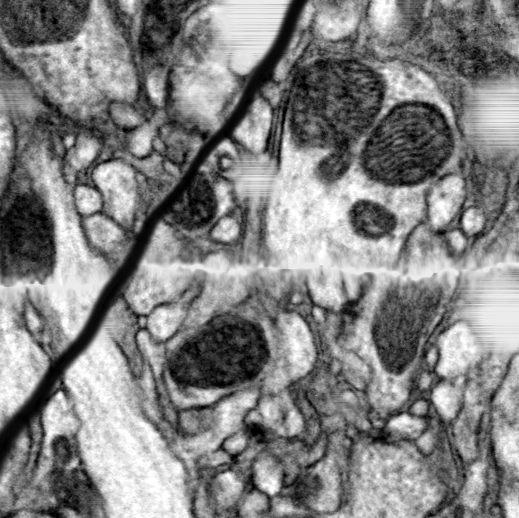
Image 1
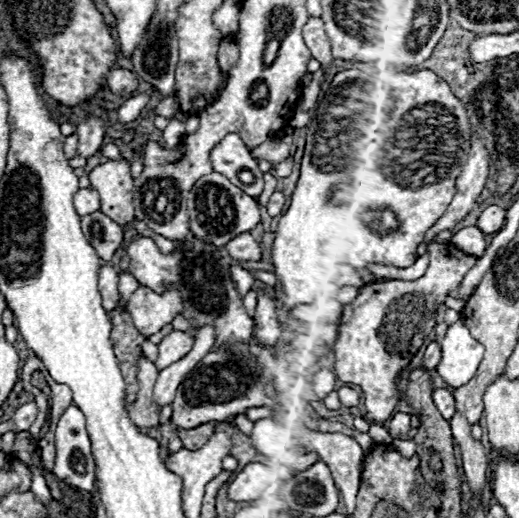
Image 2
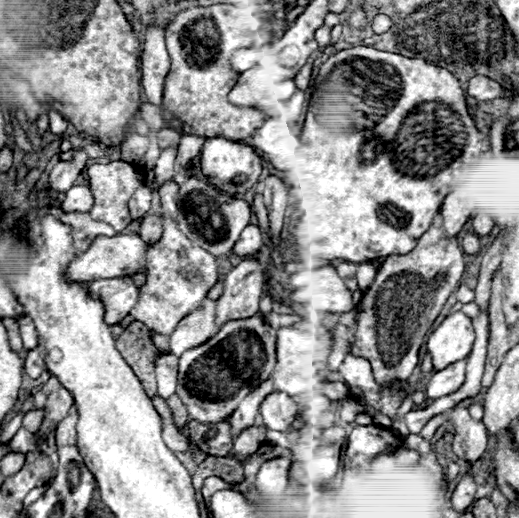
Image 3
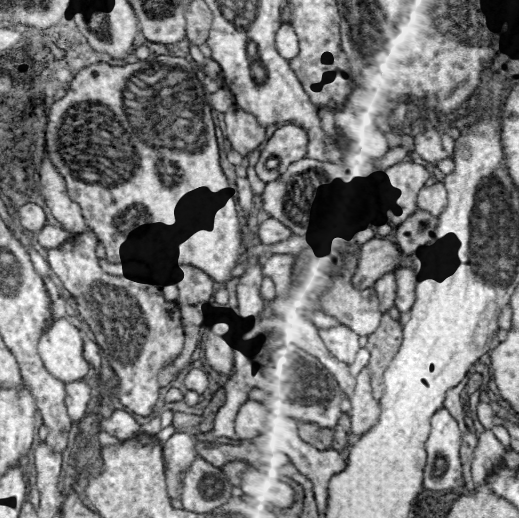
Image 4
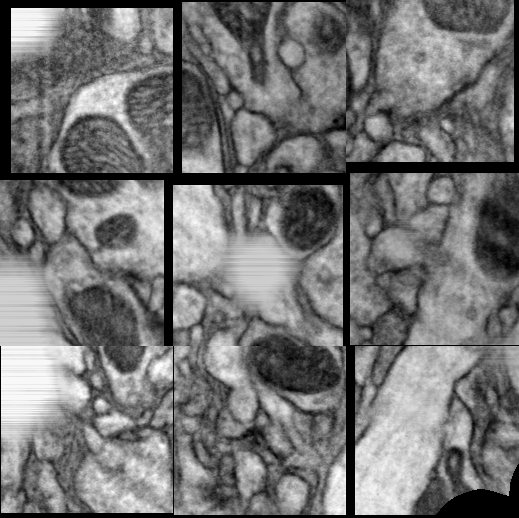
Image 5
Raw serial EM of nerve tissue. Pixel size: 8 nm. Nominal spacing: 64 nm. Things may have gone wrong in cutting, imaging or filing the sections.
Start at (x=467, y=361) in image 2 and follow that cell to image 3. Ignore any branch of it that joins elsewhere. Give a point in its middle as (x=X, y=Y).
(x=452, y=340)

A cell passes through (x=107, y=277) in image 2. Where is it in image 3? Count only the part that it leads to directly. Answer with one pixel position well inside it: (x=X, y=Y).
(x=119, y=296)

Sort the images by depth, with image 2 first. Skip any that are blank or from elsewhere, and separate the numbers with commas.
2, 4, 1, 5, 3

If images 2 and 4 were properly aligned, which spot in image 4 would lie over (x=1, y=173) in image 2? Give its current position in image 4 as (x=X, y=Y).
(x=513, y=174)

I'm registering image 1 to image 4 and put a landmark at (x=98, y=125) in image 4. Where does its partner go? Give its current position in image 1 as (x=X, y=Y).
(x=404, y=126)

